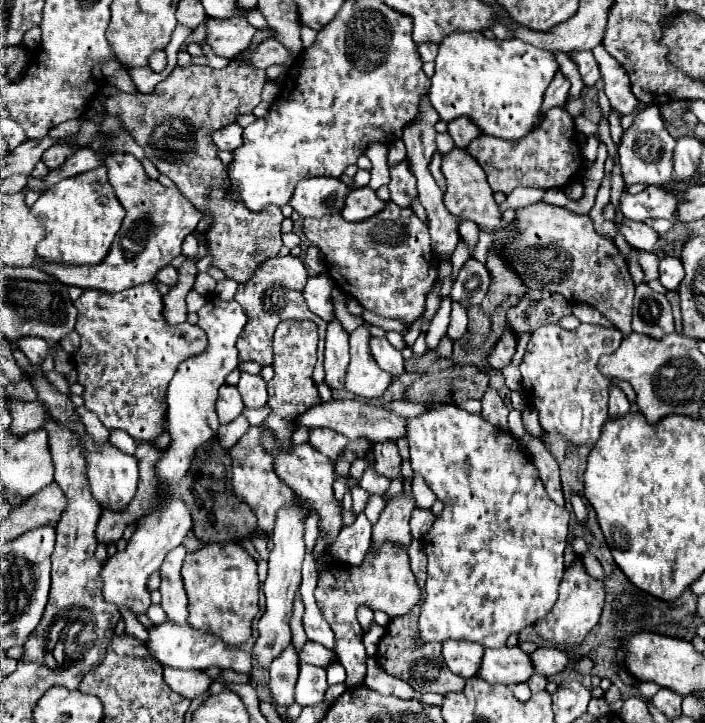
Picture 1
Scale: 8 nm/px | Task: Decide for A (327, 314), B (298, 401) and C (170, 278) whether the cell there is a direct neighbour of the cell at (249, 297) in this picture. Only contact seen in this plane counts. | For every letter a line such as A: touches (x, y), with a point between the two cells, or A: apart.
A: touches (307, 304)
B: touches (289, 320)
C: apart

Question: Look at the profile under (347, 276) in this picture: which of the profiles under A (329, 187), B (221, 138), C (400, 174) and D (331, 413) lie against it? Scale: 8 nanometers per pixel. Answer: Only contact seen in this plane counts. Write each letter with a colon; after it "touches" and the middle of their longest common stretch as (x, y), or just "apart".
A: touches (321, 217)
B: apart
C: touches (399, 205)
D: apart

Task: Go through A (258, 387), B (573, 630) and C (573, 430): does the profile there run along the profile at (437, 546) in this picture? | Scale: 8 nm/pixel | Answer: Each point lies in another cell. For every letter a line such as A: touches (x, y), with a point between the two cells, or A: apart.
A: apart
B: touches (555, 600)
C: apart

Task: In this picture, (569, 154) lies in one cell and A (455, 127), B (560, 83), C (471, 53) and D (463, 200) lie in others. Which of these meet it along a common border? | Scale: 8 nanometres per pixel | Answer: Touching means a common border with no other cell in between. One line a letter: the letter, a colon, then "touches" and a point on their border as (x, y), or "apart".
A: touches (471, 141)
B: touches (554, 107)
C: touches (514, 140)
D: touches (481, 170)

